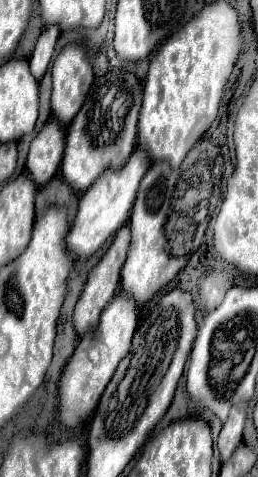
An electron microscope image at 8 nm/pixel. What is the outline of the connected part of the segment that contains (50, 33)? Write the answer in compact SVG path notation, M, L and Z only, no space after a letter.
M51 25L47 29L43 29L43 33L39 35L39 41L35 45L35 51L29 59L29 65L31 65L31 73L37 77L37 81L43 79L49 63L51 63L51 57L53 57L53 51L55 51L55 43L57 43L57 37L59 37L59 27L57 25Z

